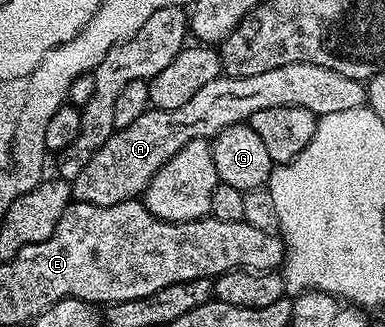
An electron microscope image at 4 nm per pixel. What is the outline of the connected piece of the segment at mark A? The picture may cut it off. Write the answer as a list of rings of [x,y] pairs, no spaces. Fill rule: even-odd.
[[[296,62],[283,64],[283,68],[271,68],[271,72],[259,72],[259,76],[243,76],[242,78],[222,76],[211,80],[211,84],[199,88],[199,92],[195,92],[195,96],[191,96],[191,100],[183,104],[183,108],[174,110],[150,108],[146,114],[139,116],[139,120],[135,120],[135,124],[127,124],[127,128],[114,130],[107,144],[103,144],[103,148],[99,148],[99,152],[95,152],[91,160],[87,160],[87,168],[83,168],[79,176],[75,176],[75,180],[71,183],[73,198],[96,206],[134,201],[138,196],[144,195],[145,188],[155,176],[155,172],[159,172],[159,168],[163,168],[163,164],[167,164],[167,160],[171,160],[171,156],[175,156],[179,148],[183,148],[196,138],[212,140],[216,138],[220,130],[228,126],[234,126],[240,122],[248,123],[250,116],[255,112],[263,112],[263,108],[298,106],[307,108],[311,113],[320,116],[331,112],[344,112],[347,108],[359,108],[366,105],[366,102],[367,86],[362,79],[339,76],[339,72],[331,72],[331,68],[323,68],[319,64]]]

